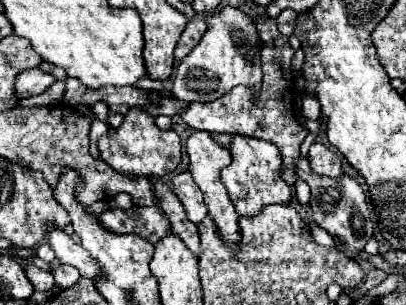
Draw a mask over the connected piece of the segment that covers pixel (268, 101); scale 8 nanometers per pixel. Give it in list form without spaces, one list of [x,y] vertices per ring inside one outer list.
[[[271,18],[257,20],[259,36],[263,36],[263,40],[265,40],[265,48],[261,54],[263,56],[263,82],[261,82],[261,96],[259,96],[257,104],[251,100],[253,90],[249,90],[245,86],[237,86],[229,94],[225,94],[223,98],[219,98],[215,102],[207,102],[207,104],[191,102],[187,108],[181,110],[181,120],[193,130],[231,132],[231,134],[245,134],[249,138],[271,140],[283,156],[281,176],[285,178],[285,182],[289,186],[293,186],[297,180],[295,162],[299,158],[299,144],[303,144],[309,130],[295,122],[293,71],[291,69],[291,58],[293,58],[295,50],[287,44],[287,38],[281,36],[281,32],[275,26],[277,26],[277,22]]]

